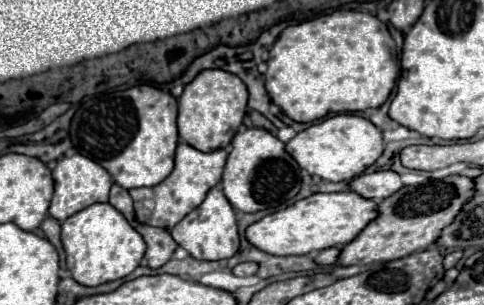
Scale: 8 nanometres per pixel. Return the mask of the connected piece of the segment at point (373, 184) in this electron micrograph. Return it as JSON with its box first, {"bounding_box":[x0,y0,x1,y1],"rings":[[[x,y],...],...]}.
{"bounding_box":[350,171,402,201],"rings":[[[374,171],[374,173],[364,173],[354,177],[350,181],[350,189],[362,197],[384,201],[386,197],[402,189],[402,179],[396,171]]]}

